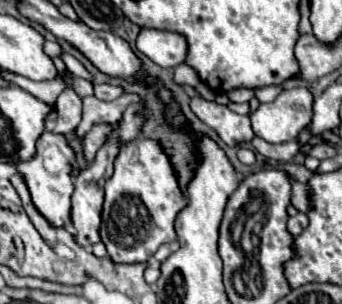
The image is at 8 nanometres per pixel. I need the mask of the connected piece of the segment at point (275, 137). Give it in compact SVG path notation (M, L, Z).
M304 87L282 91L272 103L262 103L250 115L252 129L268 143L286 143L312 121L314 97Z

